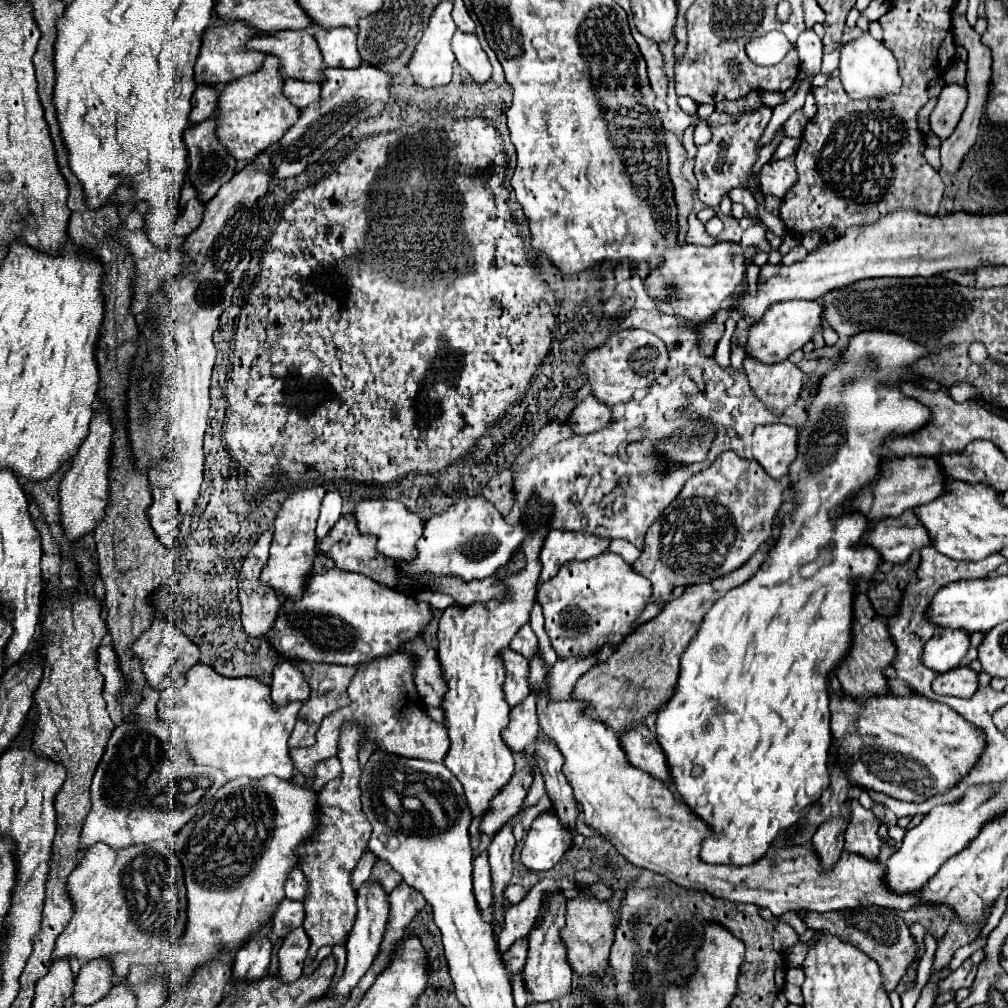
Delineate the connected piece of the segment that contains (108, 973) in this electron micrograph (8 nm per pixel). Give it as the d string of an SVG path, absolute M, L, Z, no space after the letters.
M104 958L88 960L76 978L74 1002L78 1004L98 1002L112 990L112 986L114 986L112 984L112 964L108 964L108 960Z

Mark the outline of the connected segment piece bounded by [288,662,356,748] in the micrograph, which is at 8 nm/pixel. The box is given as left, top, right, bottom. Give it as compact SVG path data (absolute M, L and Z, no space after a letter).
M300 664L302 672L306 674L308 678L308 684L312 688L310 692L310 698L302 704L300 712L298 712L298 720L296 720L296 726L292 730L292 736L288 740L288 746L290 748L296 748L296 746L312 746L314 744L314 734L320 726L320 722L332 714L334 710L346 706L346 704L340 704L340 702L346 702L346 688L348 688L348 682L352 678L352 674L356 672L356 668L352 666L336 666L336 664Z

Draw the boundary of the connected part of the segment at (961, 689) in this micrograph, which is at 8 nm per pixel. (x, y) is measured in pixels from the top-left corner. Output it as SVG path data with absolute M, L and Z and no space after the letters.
M958 666L952 672L938 674L938 678L932 682L932 690L936 694L970 698L978 690L978 672L974 672L970 666Z

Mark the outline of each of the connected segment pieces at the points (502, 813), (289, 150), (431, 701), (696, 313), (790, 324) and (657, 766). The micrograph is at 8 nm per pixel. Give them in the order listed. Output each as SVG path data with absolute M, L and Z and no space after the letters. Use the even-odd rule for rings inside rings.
M530 768L512 774L512 780L504 786L504 792L492 798L492 812L488 812L488 816L482 816L480 822L482 836L494 836L516 812L520 812L530 784L532 784Z
M366 62L352 70L326 68L324 74L326 82L322 84L322 102L310 104L308 108L300 110L300 120L282 136L282 140L278 140L270 148L270 152L274 152L272 162L278 178L290 178L300 174L308 164L316 162L326 150L336 146L342 140L342 136L346 136L360 120L368 120L380 114L392 96L392 74L374 68Z
M420 638L412 642L412 648L402 648L402 650L412 650L412 654L418 658L418 670L416 670L416 688L426 702L426 706L440 708L444 702L444 692L448 686L444 684L444 674L442 666L438 662L438 652L430 650L428 644L424 644Z
M718 242L714 246L684 244L666 254L662 266L650 278L648 294L656 302L664 304L672 314L704 322L720 308L726 308L728 300L732 300L732 292L736 292L744 276L744 260L738 242ZM668 286L676 286L676 292L668 292Z
M786 300L780 304L772 304L764 320L750 324L746 338L746 356L764 364L778 364L784 358L788 358L792 352L800 350L806 342L810 342L814 330L820 324L822 324L822 306L818 302Z
M640 724L622 734L620 742L624 744L626 756L632 766L648 772L656 780L662 780L666 786L672 786L668 764L664 764L664 752L660 752L660 744L656 744L656 736L646 728L646 724Z

